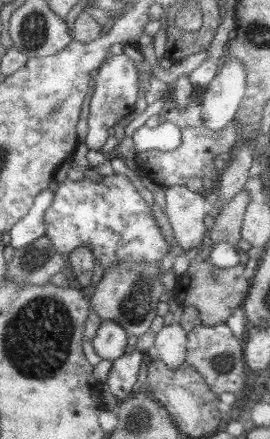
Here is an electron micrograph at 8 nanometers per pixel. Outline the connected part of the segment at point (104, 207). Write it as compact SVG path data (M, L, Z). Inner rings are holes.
M115 172L97 181L89 178L73 181L64 177L57 179L56 185L57 190L54 192L54 198L49 209L46 209L43 214L43 221L46 225L45 235L51 241L51 245L57 254L67 256L74 249L88 243L95 260L101 264L105 272L110 267L115 266L117 262L159 262L172 249L169 242L163 238L147 202L143 200L143 197L125 174Z

